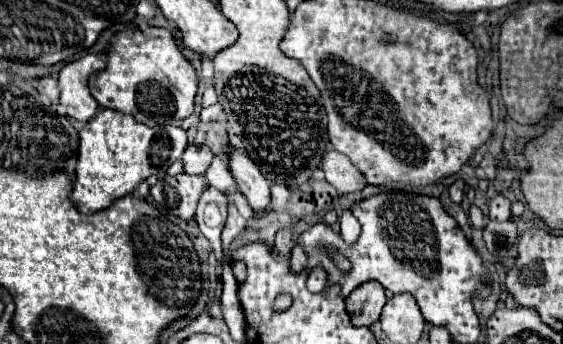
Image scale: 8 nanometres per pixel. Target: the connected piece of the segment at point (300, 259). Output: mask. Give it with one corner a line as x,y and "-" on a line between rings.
294,245
292,247
290,259
292,259
292,271
302,271
302,267
306,265
306,253
302,251
300,245

